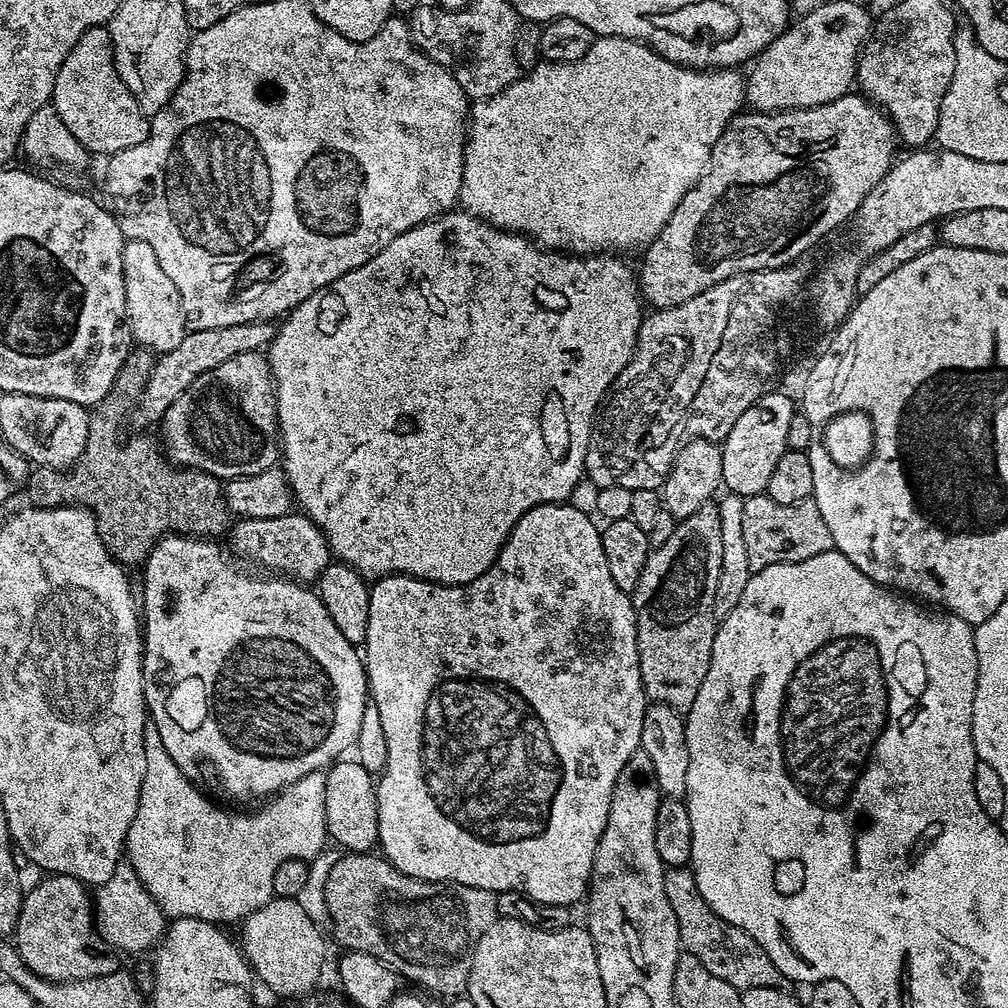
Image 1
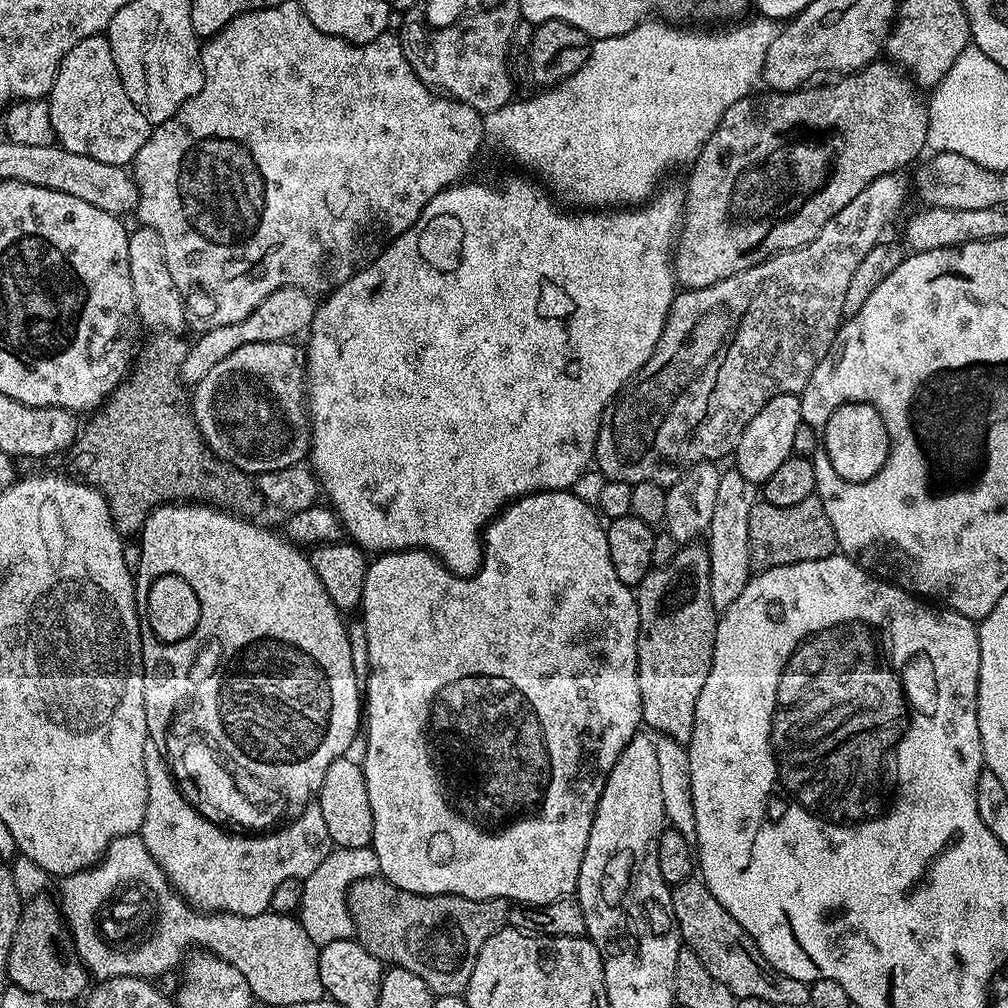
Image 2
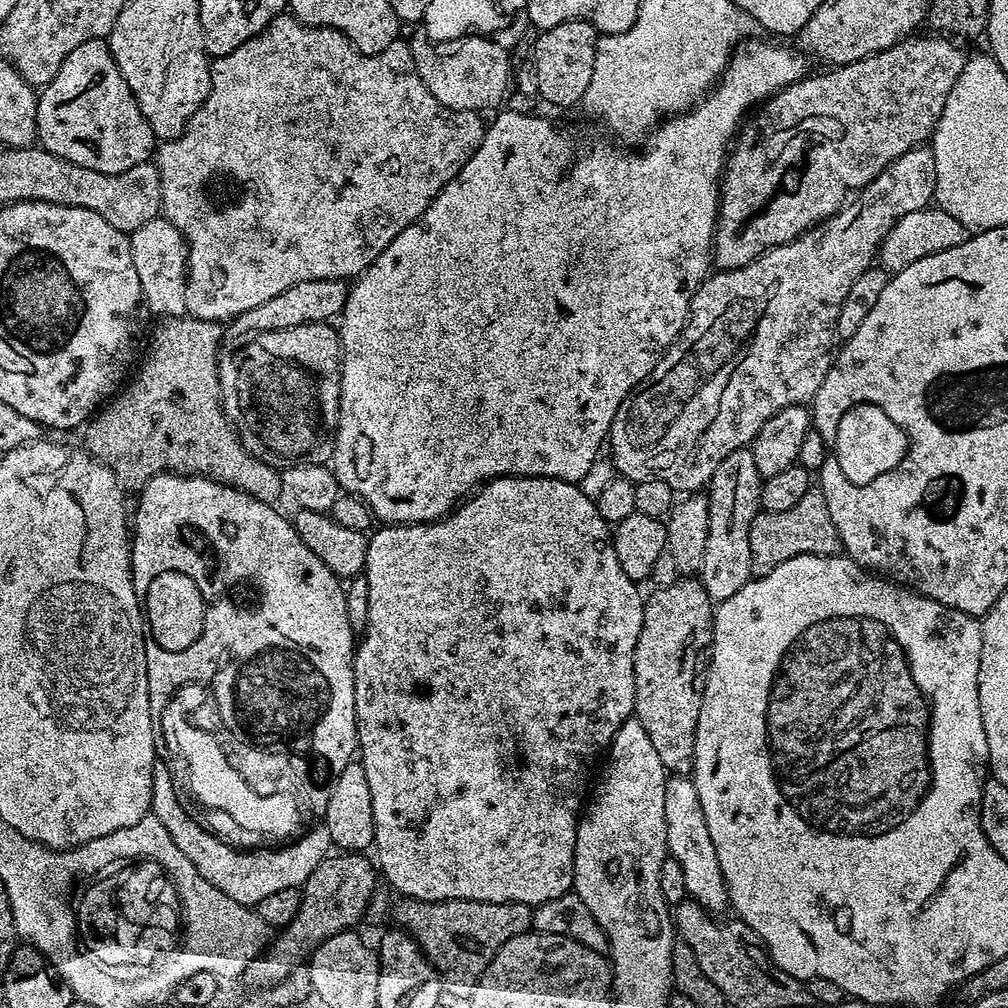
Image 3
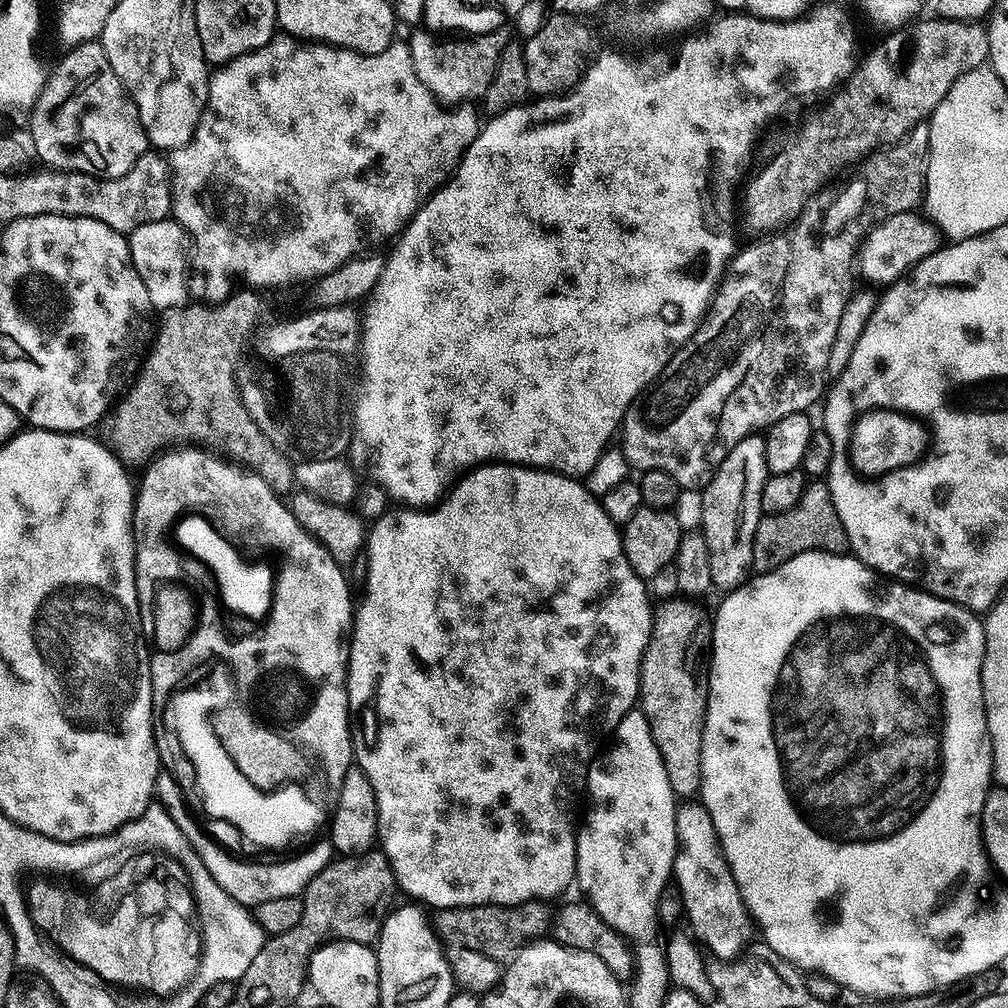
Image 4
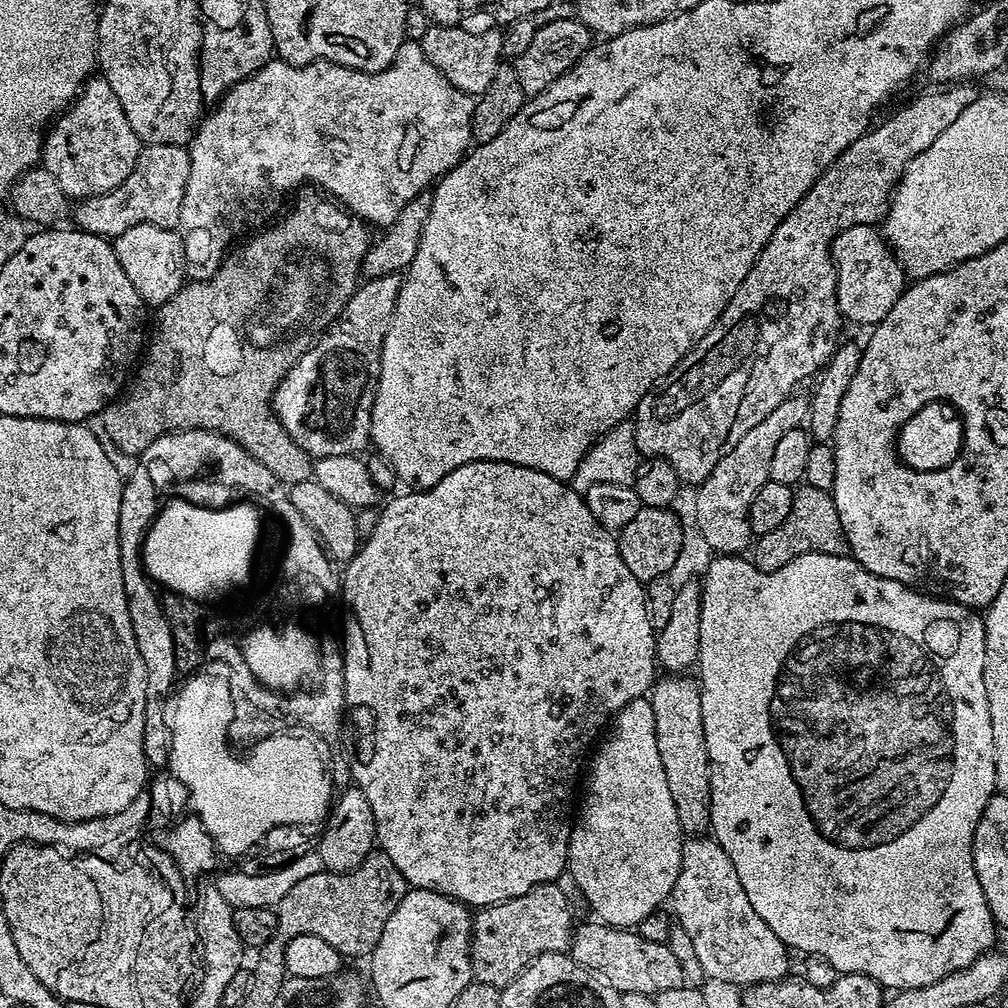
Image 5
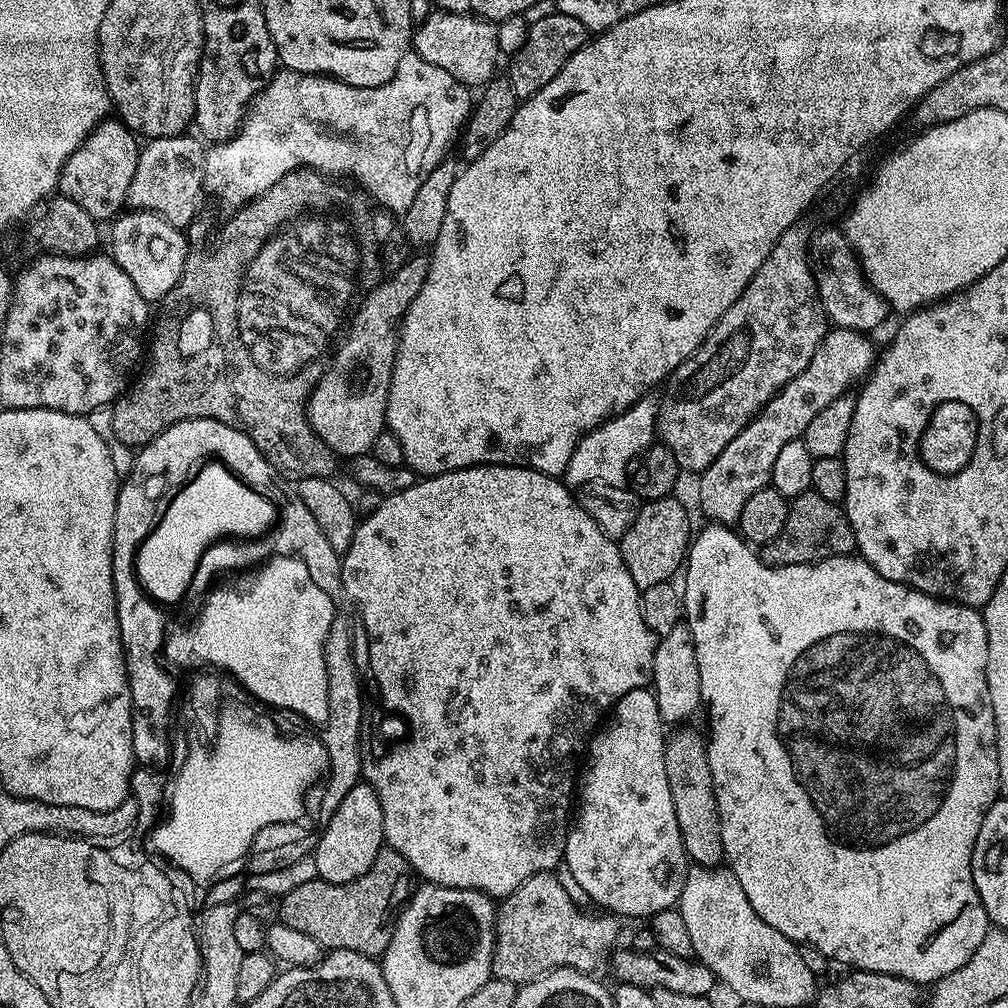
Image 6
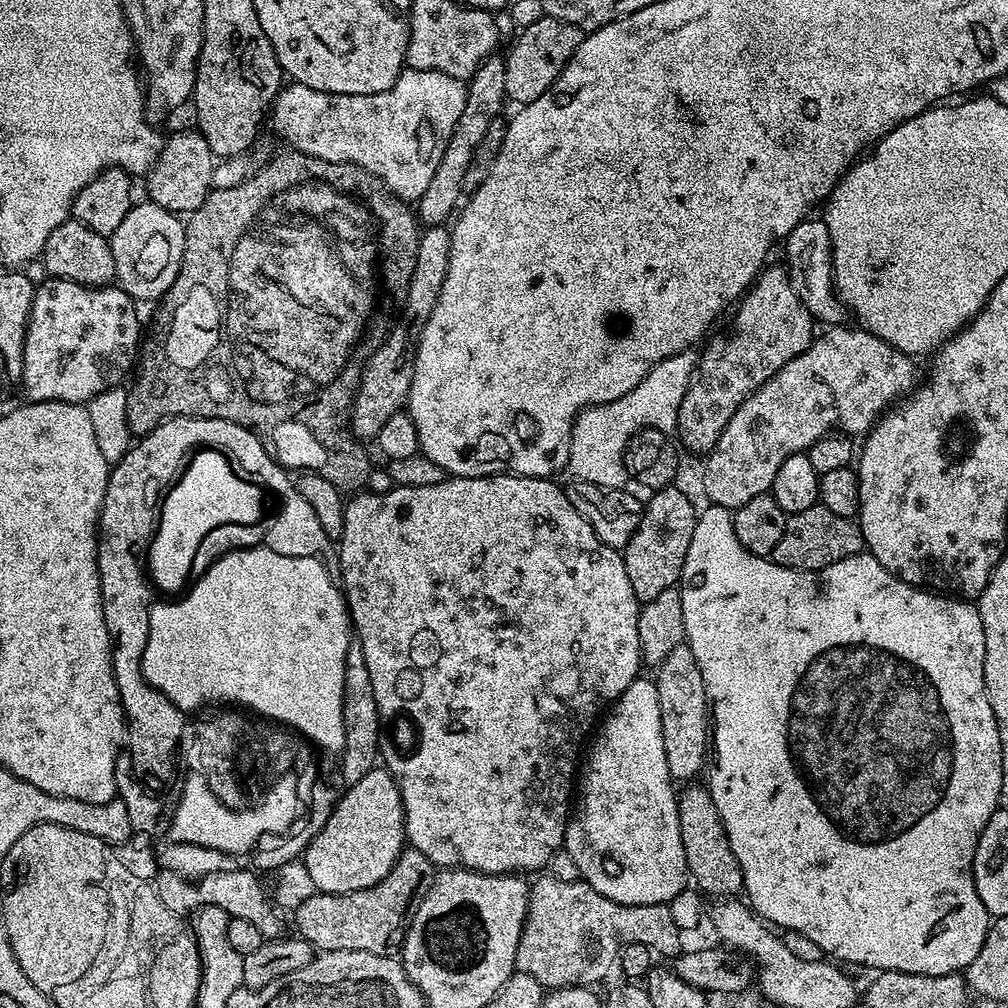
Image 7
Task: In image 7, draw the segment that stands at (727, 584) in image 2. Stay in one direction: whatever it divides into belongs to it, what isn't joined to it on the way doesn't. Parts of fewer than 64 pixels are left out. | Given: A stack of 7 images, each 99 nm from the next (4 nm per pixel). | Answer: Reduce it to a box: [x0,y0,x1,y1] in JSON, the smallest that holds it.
[704,327,917,510]

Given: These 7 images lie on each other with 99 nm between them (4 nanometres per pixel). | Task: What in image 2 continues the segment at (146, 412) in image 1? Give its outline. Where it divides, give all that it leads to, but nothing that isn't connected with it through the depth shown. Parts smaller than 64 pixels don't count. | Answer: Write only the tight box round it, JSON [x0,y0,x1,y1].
[180,286,318,386]

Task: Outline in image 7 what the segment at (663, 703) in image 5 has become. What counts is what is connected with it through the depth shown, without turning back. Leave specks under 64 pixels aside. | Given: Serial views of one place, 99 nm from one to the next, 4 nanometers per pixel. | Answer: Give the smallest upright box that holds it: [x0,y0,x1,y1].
[678,782,744,898]

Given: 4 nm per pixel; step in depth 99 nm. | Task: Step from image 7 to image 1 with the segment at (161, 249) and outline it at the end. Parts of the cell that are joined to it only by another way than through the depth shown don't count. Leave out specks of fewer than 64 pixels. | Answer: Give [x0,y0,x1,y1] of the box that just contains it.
[122,240,186,354]

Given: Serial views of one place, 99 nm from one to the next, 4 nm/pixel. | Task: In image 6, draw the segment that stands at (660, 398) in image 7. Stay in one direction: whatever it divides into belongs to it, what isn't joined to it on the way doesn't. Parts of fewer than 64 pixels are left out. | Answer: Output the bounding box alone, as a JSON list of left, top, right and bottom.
[563,395,657,490]

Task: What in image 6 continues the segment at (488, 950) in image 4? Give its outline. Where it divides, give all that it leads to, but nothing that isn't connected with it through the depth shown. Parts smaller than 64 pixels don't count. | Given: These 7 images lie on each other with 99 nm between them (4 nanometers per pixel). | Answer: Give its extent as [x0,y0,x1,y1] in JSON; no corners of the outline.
[492,872,621,986]

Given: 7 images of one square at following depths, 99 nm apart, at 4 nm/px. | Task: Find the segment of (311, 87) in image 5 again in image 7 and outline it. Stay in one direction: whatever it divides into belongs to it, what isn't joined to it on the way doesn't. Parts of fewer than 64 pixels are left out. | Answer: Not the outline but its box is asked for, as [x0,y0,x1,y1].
[270,67,468,202]

